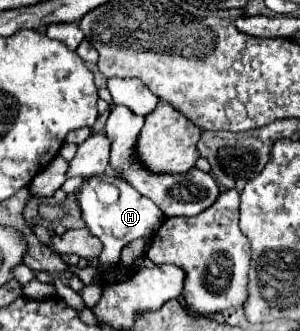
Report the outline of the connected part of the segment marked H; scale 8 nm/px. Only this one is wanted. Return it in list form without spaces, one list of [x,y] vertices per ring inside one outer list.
[[[101,174],[101,176],[91,176],[85,186],[77,192],[77,202],[83,210],[83,218],[87,228],[103,242],[103,252],[99,254],[99,272],[103,274],[109,268],[115,268],[119,262],[121,248],[137,238],[151,238],[157,228],[161,228],[165,216],[163,212],[145,198],[143,194],[137,194],[129,182],[117,178],[115,174]]]

